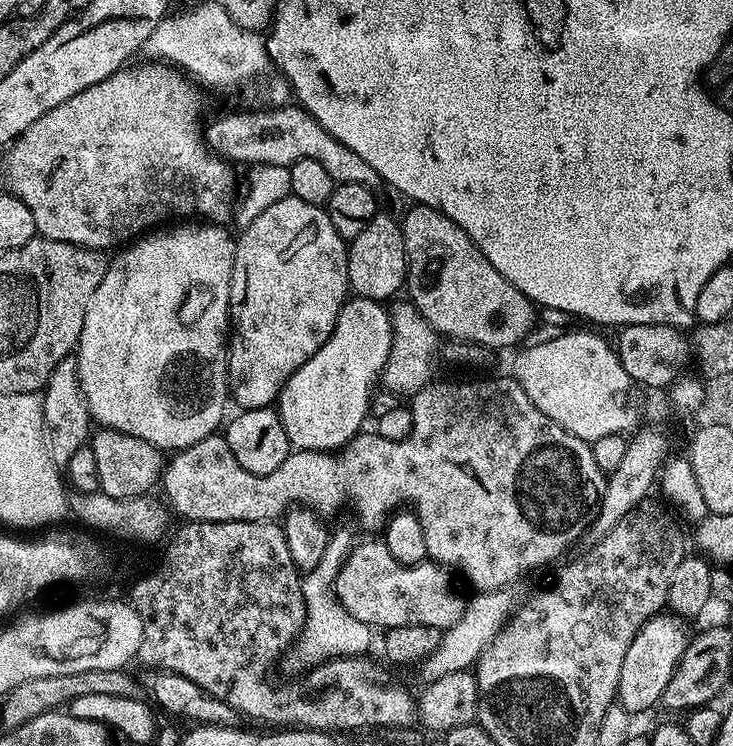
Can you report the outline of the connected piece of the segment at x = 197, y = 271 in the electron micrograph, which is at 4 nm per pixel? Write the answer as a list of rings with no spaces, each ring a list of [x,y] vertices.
[[[180,222],[175,226],[165,227],[163,230],[149,231],[135,242],[129,243],[123,250],[117,251],[116,257],[114,255],[111,257],[102,282],[98,282],[98,290],[94,290],[88,303],[78,345],[81,392],[88,404],[91,419],[100,428],[113,428],[119,432],[134,434],[134,438],[142,438],[161,450],[169,450],[168,448],[179,450],[202,442],[202,438],[213,435],[225,423],[224,403],[229,403],[230,400],[228,391],[228,338],[230,335],[228,303],[230,302],[230,278],[236,257],[234,236],[231,236],[227,232],[228,230],[227,227],[211,222]]]

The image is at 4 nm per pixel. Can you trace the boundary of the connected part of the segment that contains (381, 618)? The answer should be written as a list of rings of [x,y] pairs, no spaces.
[[[379,539],[368,540],[365,544],[357,543],[351,554],[344,559],[344,564],[336,575],[334,591],[340,605],[359,624],[369,626],[377,624],[380,630],[397,628],[406,624],[447,630],[460,619],[462,611],[462,600],[456,597],[456,592],[452,589],[452,580],[448,575],[450,575],[450,572],[445,565],[437,564],[428,558],[425,558],[421,564],[402,565],[398,562],[398,558],[394,558],[394,554],[390,554],[388,547]]]

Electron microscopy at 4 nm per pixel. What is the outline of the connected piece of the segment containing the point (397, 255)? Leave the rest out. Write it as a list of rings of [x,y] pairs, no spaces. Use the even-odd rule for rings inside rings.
[[[378,214],[366,222],[366,227],[354,239],[347,241],[348,246],[348,286],[356,296],[364,296],[367,300],[388,302],[396,291],[405,287],[408,279],[408,259],[404,245],[404,230],[399,219]]]

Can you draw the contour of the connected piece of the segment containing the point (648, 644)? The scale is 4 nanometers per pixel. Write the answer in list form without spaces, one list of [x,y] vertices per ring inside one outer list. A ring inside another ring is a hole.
[[[657,614],[648,619],[638,630],[634,642],[630,642],[630,650],[626,650],[616,694],[619,707],[625,708],[629,714],[657,707],[662,690],[666,690],[666,682],[670,682],[682,654],[689,646],[690,636],[680,629],[681,621],[675,615],[664,615]]]

